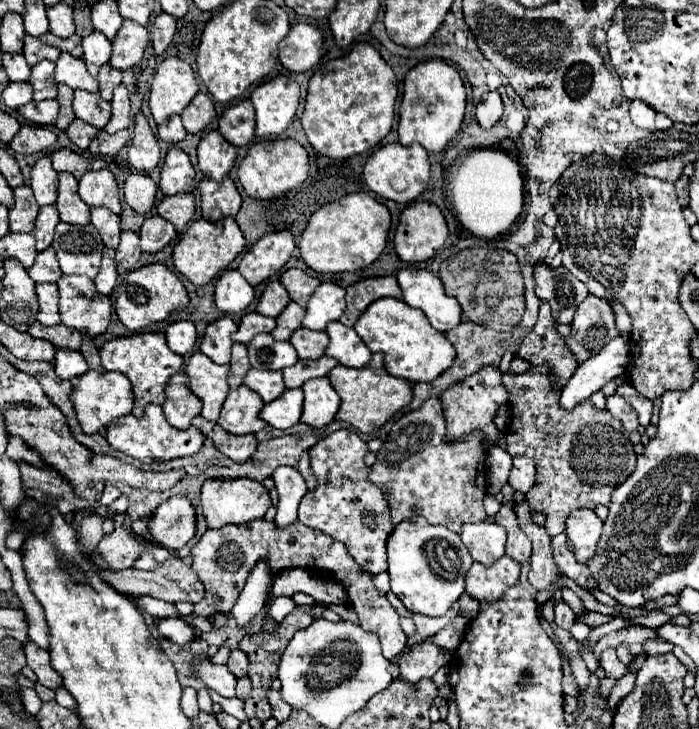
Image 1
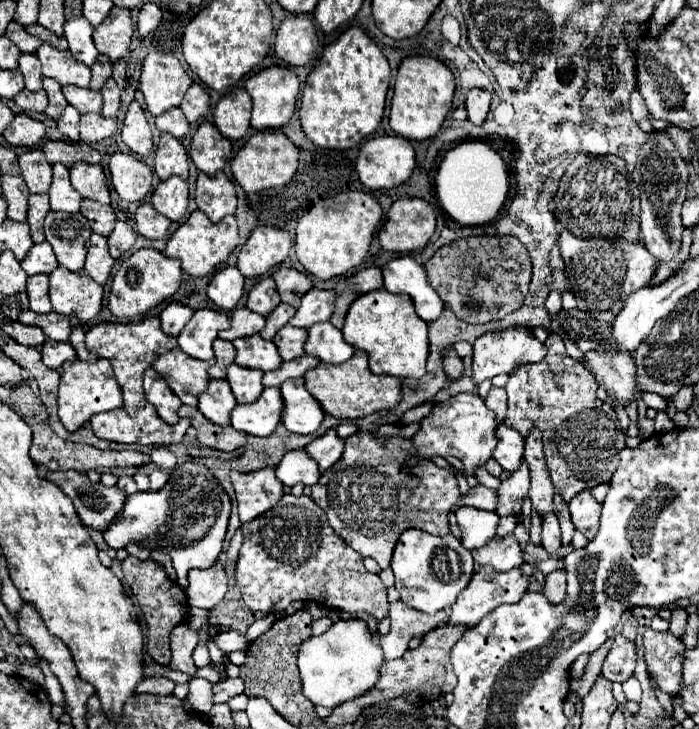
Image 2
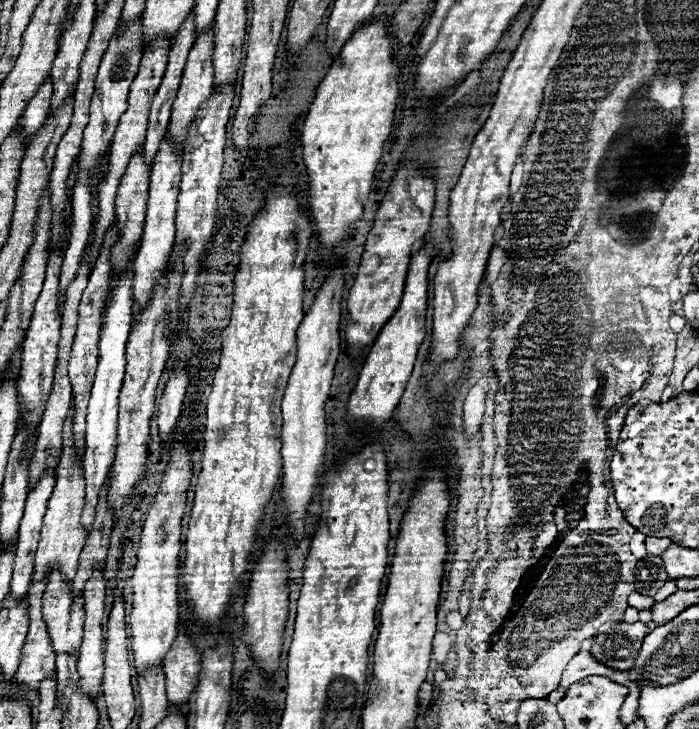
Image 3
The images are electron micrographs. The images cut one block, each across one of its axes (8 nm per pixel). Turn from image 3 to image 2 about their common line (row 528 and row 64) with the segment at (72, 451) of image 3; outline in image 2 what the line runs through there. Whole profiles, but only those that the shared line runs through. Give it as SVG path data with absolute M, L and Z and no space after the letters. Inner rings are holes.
M42 42L42 46L36 50L36 56L42 62L42 74L46 78L54 78L62 86L90 84L90 68L78 62L68 50L58 50L58 48L52 48L48 42Z

